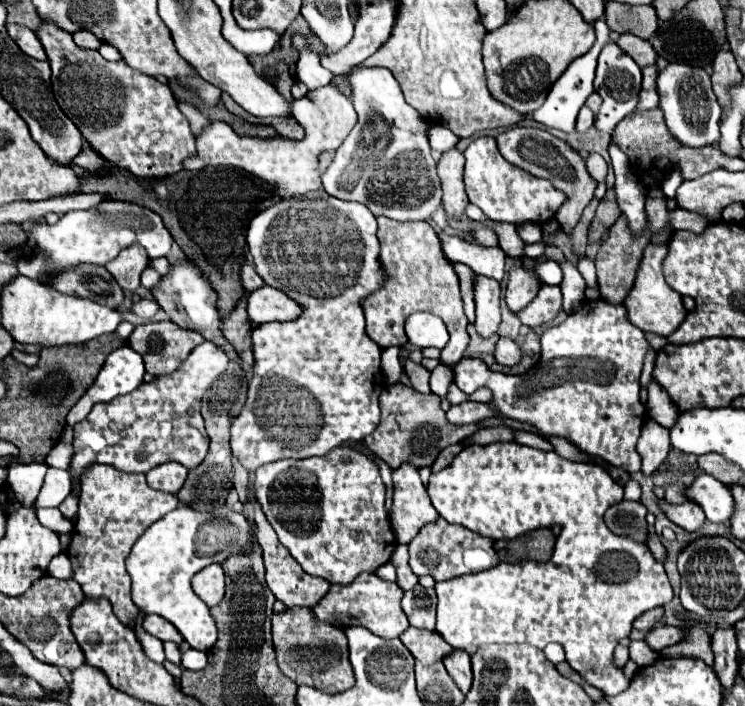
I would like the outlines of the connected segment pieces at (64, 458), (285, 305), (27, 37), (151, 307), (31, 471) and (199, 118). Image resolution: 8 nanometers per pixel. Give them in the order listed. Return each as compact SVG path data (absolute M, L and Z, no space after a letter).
M60 441L49 452L45 463L48 466L68 470L73 454L74 450L72 444Z
M262 286L248 296L248 316L256 326L266 322L288 322L300 314L302 306L272 286Z
M8 24L8 34L20 46L20 50L24 54L28 54L30 58L36 58L36 60L46 60L46 52L44 52L38 36L30 28L18 26L18 24Z
M144 298L144 300L140 300L138 304L134 304L134 314L138 314L138 316L144 318L144 320L150 320L158 310L160 310L160 306L156 304L156 300Z
M16 460L10 462L8 484L14 490L20 504L32 506L42 488L46 468L46 464L16 464Z
M180 102L178 106L180 106L180 112L188 118L192 132L194 132L194 134L200 134L200 130L208 124L208 120L206 120L194 106L190 106L190 104L186 104L186 102Z

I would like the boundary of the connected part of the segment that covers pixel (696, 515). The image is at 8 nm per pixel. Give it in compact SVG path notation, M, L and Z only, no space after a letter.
M662 500L662 510L668 514L668 518L678 524L680 528L688 530L688 532L696 532L706 516L702 514L702 508L696 504L696 502L682 502L682 504L668 504Z

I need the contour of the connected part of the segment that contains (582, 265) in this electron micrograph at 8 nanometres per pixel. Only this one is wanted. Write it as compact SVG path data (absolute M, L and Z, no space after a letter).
M584 256L584 258L580 258L580 262L578 262L578 270L580 270L582 278L586 280L586 286L588 286L588 288L594 288L596 292L600 292L600 290L598 290L598 278L596 278L594 262Z

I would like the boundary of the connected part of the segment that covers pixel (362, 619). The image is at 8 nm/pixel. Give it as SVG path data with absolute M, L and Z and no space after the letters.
M366 572L366 574L358 574L358 578L354 578L354 582L346 586L332 584L326 598L322 598L322 602L312 606L310 610L314 614L314 620L318 622L326 622L326 624L338 622L342 628L364 626L380 638L398 638L410 626L400 606L402 596L404 590L396 586L396 582L386 582L372 572Z

